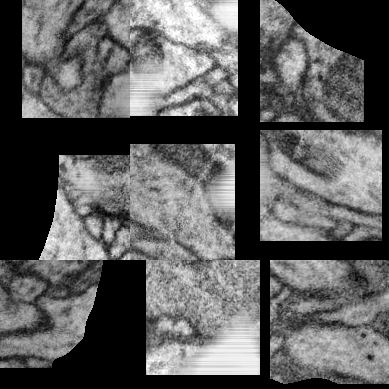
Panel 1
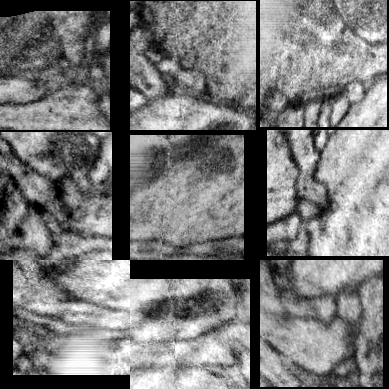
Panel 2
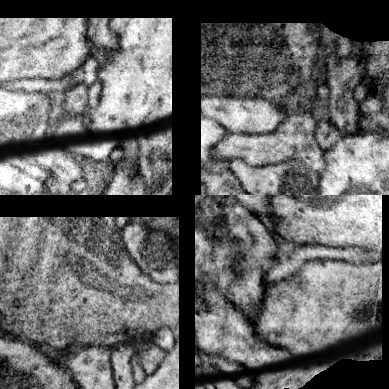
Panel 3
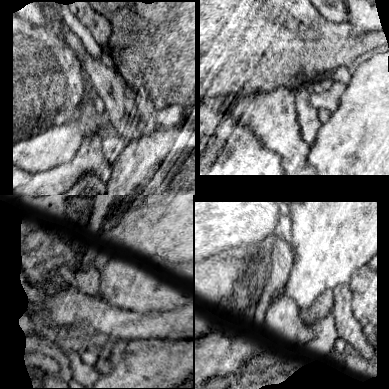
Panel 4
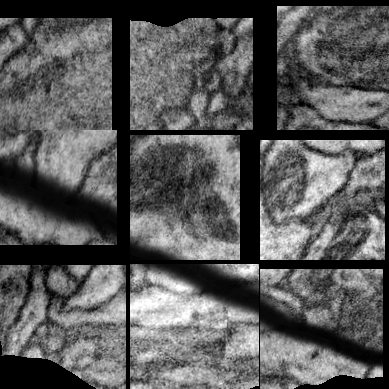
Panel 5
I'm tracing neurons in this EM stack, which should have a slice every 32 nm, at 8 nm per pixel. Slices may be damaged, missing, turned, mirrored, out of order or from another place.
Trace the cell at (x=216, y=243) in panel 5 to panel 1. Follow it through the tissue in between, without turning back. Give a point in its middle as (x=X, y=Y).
(x=177, y=181)

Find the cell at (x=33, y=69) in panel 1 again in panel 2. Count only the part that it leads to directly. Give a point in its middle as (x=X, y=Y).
(x=348, y=306)

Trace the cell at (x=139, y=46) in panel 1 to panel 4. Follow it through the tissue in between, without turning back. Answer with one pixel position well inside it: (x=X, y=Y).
(x=69, y=206)

